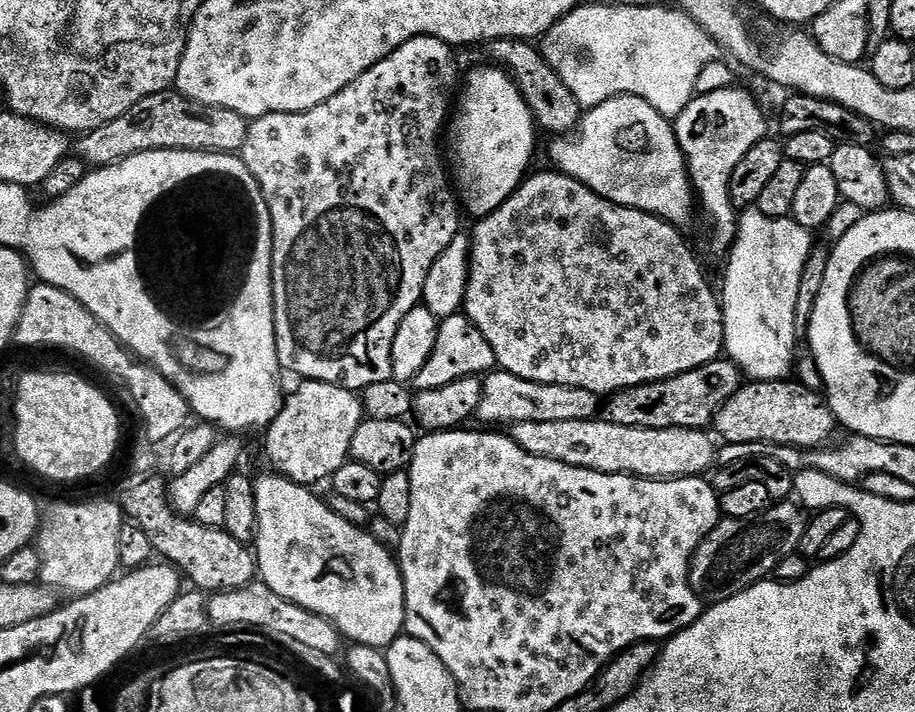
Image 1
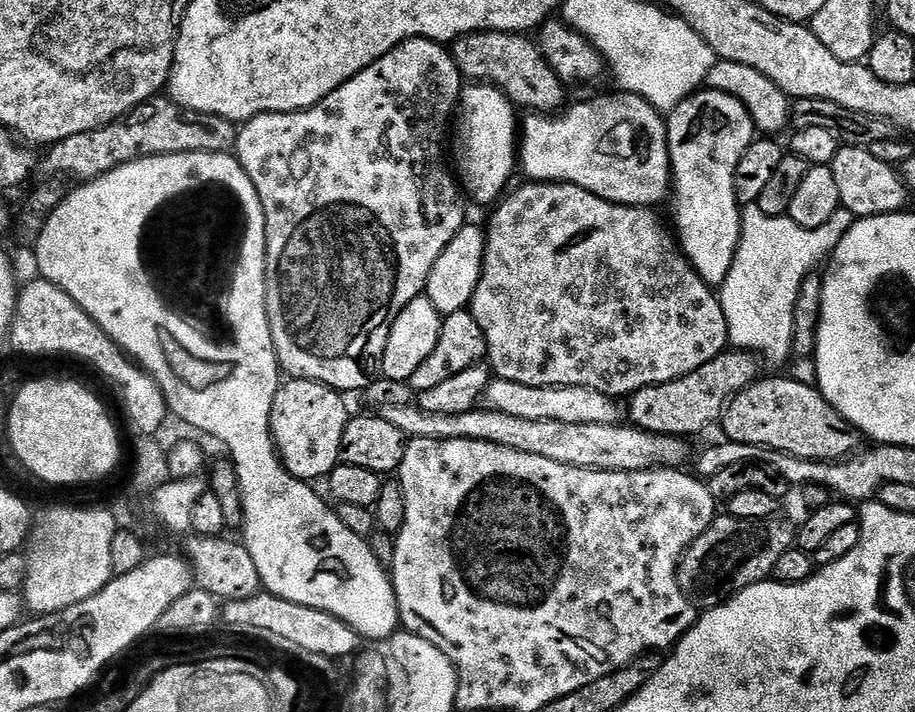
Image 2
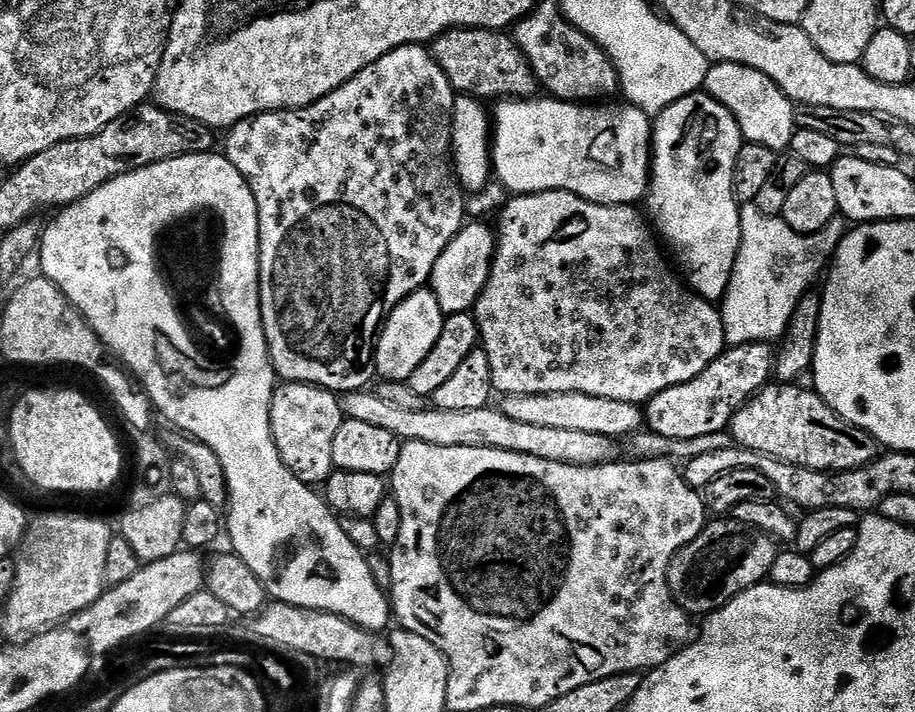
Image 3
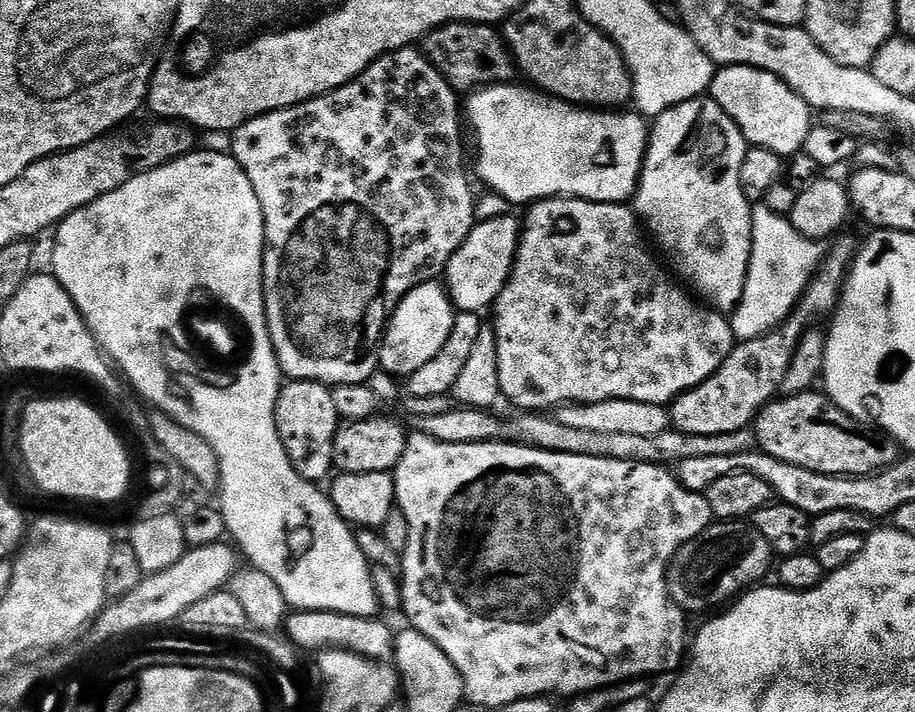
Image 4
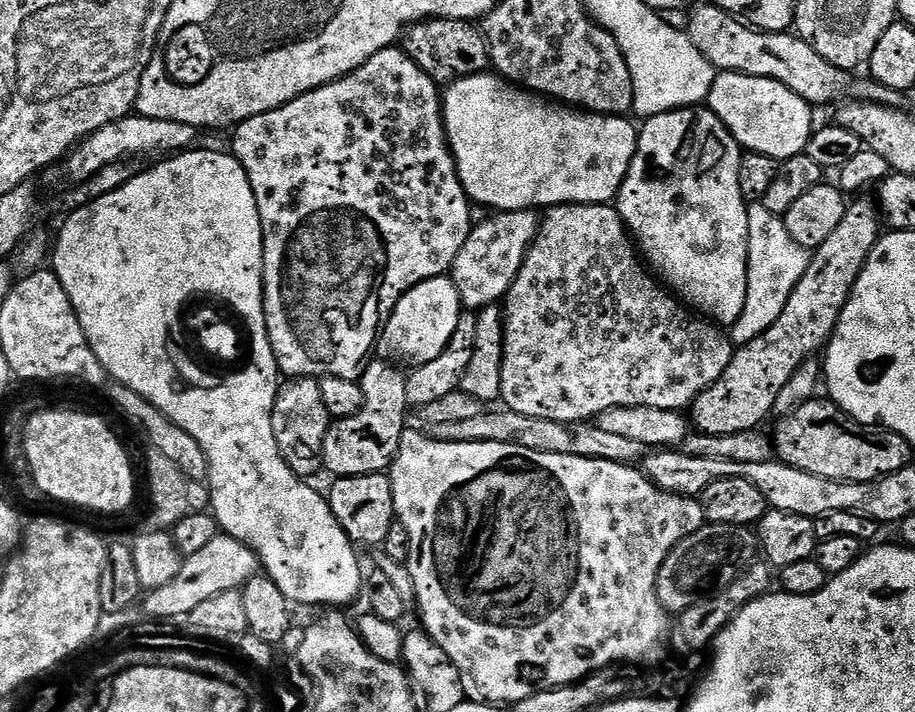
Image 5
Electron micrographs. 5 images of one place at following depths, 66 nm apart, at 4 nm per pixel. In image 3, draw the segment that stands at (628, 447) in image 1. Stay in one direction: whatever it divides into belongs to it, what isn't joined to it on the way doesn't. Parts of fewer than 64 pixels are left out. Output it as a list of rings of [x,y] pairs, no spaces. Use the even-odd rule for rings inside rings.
[[[361,390],[347,393],[343,397],[342,407],[347,419],[367,422],[370,426],[379,426],[381,430],[390,430],[390,434],[397,436],[401,442],[430,442],[430,446],[493,448],[550,462],[582,466],[610,464],[617,459],[617,441],[611,436],[585,434],[579,430],[554,430],[547,426],[526,426],[526,422],[506,418],[506,414],[496,406],[482,410],[442,410],[429,406],[424,410],[413,411],[378,398],[374,390]]]

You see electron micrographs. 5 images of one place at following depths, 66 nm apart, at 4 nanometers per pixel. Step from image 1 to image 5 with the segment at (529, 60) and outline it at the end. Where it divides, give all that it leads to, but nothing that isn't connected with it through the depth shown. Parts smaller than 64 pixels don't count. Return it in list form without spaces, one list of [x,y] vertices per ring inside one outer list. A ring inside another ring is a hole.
[[[431,19],[413,24],[403,33],[402,47],[404,53],[441,86],[467,76],[479,76],[490,68],[488,41],[475,23],[466,20]]]

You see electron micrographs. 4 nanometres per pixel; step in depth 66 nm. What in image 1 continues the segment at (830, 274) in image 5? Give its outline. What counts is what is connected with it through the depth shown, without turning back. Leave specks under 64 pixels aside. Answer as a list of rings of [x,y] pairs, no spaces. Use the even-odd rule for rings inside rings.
[[[721,358],[706,366],[672,376],[668,380],[655,380],[633,388],[623,388],[607,397],[608,405],[602,412],[609,420],[622,426],[639,428],[699,428],[707,429],[717,408],[740,388],[742,373],[734,361]]]

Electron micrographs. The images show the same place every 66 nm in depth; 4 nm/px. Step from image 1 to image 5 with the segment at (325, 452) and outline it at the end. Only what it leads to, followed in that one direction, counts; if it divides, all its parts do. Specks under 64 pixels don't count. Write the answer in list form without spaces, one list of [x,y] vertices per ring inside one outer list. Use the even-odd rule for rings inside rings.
[[[296,378],[281,387],[272,408],[272,425],[274,438],[290,470],[294,470],[301,478],[312,478],[316,471],[321,471],[330,417],[326,402],[322,400],[322,390],[315,379]]]

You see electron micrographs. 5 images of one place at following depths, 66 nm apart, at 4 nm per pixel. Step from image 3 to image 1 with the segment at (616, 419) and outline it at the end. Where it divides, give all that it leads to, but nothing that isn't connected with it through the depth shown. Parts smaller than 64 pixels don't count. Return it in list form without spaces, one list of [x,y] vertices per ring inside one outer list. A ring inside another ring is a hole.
[[[493,370],[483,377],[480,401],[476,407],[475,419],[485,420],[488,426],[511,426],[518,422],[574,422],[590,420],[597,415],[597,393],[582,390],[574,386],[558,386],[530,382],[526,378],[518,378],[518,374],[510,374],[503,370]]]

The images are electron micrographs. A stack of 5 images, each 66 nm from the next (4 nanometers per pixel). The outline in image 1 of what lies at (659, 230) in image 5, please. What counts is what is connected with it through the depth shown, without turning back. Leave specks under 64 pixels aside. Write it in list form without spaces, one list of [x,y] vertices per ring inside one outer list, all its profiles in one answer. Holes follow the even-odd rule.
[[[738,87],[693,96],[686,110],[674,120],[678,146],[688,165],[688,178],[692,181],[699,211],[701,208],[713,224],[712,248],[721,254],[731,249],[738,223],[738,212],[728,190],[729,174],[742,160],[742,154],[766,136],[763,112],[755,98]]]

